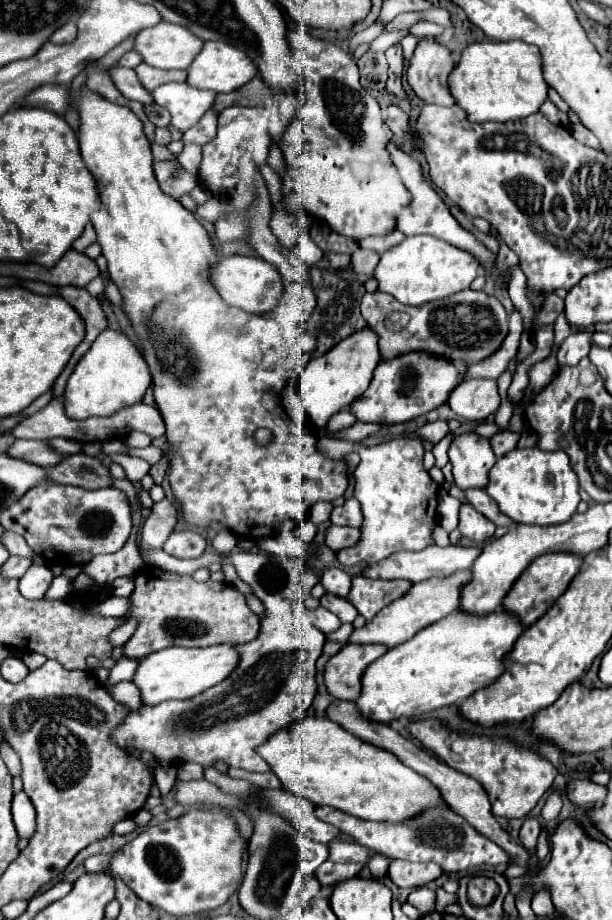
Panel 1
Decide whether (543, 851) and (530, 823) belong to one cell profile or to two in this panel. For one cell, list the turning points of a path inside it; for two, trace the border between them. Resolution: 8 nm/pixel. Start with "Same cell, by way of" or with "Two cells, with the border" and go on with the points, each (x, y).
Two cells, with the border (536, 849), (538, 837), (542, 831), (542, 828), (544, 827)

